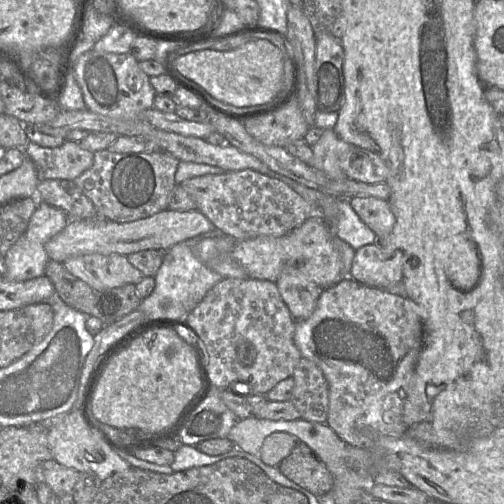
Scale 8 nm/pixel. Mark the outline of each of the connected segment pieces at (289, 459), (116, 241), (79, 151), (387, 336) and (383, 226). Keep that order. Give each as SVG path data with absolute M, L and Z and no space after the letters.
M297 442L278 468L289 480L317 497L332 491L332 474L324 462L303 442Z
M165 209L147 218L117 223L101 220L70 220L67 226L53 236L46 244L45 251L49 260L64 263L68 258L78 255L129 254L143 250L166 251L175 244L198 235L210 233L214 225L199 210L177 211Z
M66 140L56 148L45 148L28 142L22 150L34 163L38 181L74 181L93 164L93 153L71 140Z
M349 277L323 289L312 315L295 321L295 345L303 358L311 360L321 369L328 383L329 409L326 424L344 442L366 449L378 438L406 436L403 388L413 379L423 335L419 308L412 300L405 295L363 285Z
M352 197L348 201L358 217L374 231L377 240L391 233L395 225L395 216L387 200L376 197Z

